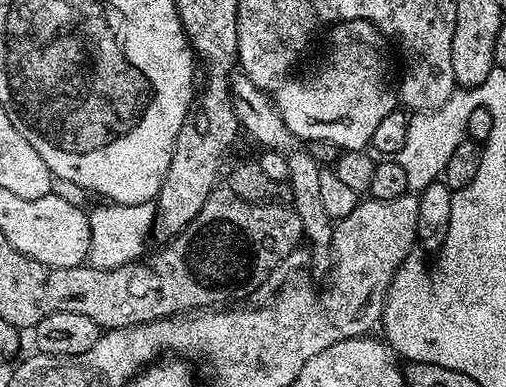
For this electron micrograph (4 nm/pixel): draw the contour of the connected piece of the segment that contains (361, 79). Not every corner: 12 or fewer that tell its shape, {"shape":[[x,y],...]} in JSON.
{"shape":[[329,34],[329,61],[286,79],[277,110],[298,141],[365,150],[399,104],[383,36]]}

